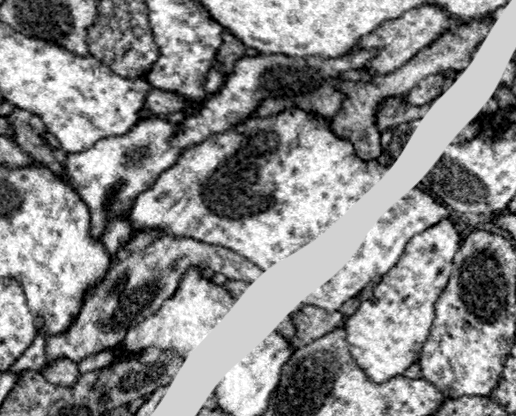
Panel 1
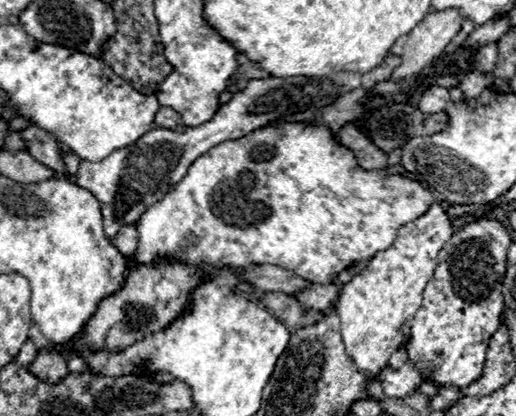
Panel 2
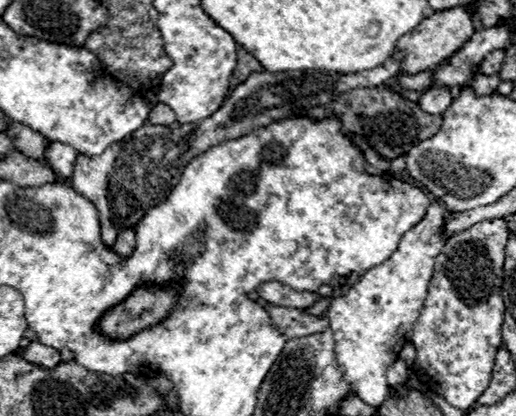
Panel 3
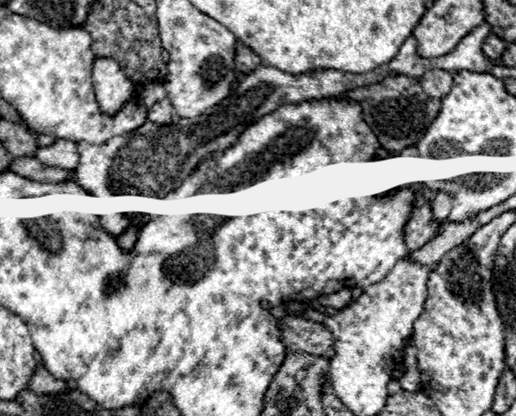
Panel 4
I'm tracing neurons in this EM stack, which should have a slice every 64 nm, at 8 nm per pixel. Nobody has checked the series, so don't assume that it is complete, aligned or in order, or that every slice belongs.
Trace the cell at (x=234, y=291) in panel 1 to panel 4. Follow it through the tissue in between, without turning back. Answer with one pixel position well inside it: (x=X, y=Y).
(x=302, y=335)

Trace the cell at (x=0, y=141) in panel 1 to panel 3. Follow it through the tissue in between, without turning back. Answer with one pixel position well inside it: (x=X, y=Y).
(x=17, y=168)

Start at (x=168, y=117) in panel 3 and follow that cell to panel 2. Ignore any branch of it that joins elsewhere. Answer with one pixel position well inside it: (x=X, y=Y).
(x=166, y=118)

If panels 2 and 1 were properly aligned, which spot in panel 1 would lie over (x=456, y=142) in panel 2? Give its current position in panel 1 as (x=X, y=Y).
(x=468, y=156)

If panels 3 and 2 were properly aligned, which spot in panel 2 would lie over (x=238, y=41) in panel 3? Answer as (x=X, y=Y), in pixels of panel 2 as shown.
(x=237, y=51)

